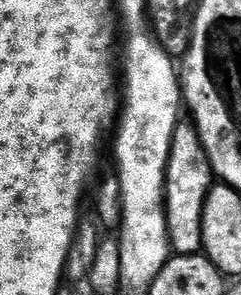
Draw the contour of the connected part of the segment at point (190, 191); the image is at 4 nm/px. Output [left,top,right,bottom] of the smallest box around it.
[164,119,214,254]

